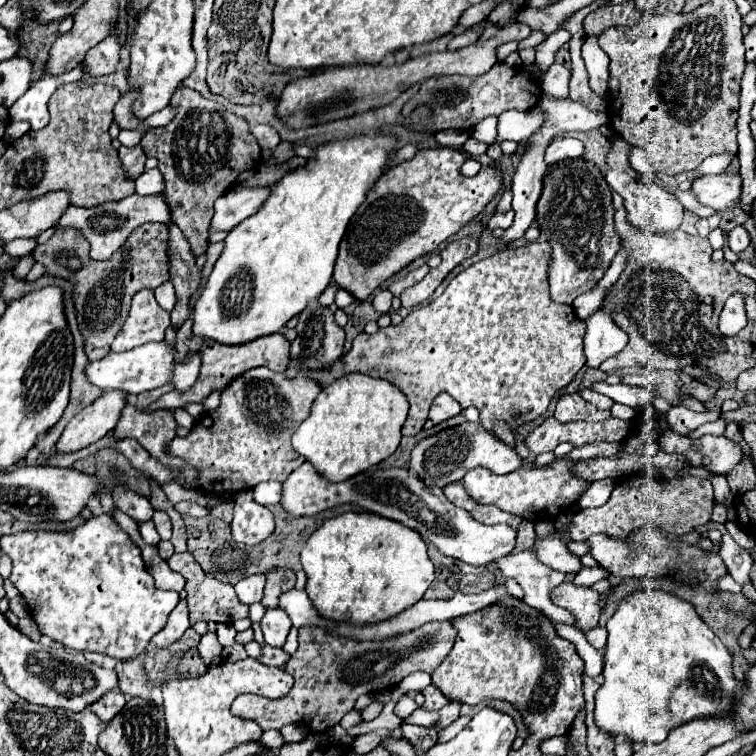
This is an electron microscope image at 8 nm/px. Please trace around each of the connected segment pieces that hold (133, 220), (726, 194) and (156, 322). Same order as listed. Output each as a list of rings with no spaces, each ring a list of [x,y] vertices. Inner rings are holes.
[[[127,196],[119,202],[107,202],[101,204],[97,208],[79,208],[79,206],[71,206],[65,210],[65,214],[61,216],[61,220],[57,222],[57,226],[73,226],[79,228],[85,238],[91,244],[91,258],[93,260],[107,260],[119,246],[123,246],[125,238],[141,224],[145,222],[161,222],[161,224],[171,224],[171,210],[165,202],[163,196]]]
[[[739,174],[699,176],[693,180],[691,192],[699,200],[699,204],[711,206],[715,211],[722,212],[739,204],[741,176]]]
[[[145,288],[133,296],[131,312],[111,344],[113,352],[131,350],[147,342],[161,342],[165,330],[169,328],[169,314],[155,302],[153,290]]]

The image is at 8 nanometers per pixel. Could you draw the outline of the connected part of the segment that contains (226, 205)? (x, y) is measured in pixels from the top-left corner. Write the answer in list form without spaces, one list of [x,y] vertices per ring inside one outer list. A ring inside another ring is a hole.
[[[263,187],[229,190],[215,202],[217,210],[211,220],[211,230],[233,230],[267,202],[269,192],[269,188]]]

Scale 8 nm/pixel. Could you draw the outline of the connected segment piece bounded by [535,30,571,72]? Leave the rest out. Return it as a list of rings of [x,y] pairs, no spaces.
[[[559,30],[559,32],[547,36],[547,40],[541,42],[541,44],[535,48],[535,50],[537,50],[537,60],[535,60],[537,68],[539,68],[541,72],[547,72],[547,68],[549,68],[549,66],[553,64],[553,60],[555,60],[555,52],[557,52],[565,42],[569,42],[569,40],[571,40],[571,32],[567,32],[567,30]]]

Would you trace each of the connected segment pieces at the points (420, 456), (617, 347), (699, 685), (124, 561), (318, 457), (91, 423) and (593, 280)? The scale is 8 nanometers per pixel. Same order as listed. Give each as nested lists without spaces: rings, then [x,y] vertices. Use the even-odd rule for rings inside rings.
[[[465,422],[459,428],[451,428],[421,440],[411,452],[411,470],[427,484],[445,488],[447,484],[459,482],[471,468],[483,466],[493,474],[509,474],[521,466],[521,458],[515,450],[511,450],[505,442],[497,440],[491,432],[487,432],[481,424]]]
[[[599,308],[587,318],[587,334],[585,334],[585,366],[587,368],[599,368],[603,360],[609,356],[615,356],[621,352],[627,344],[627,334],[605,312],[605,308]]]
[[[637,590],[627,596],[607,622],[607,634],[603,684],[595,692],[595,724],[605,734],[625,736],[631,744],[663,742],[673,728],[685,722],[729,716],[733,704],[743,696],[743,686],[733,676],[727,648],[689,602],[669,592]]]
[[[105,514],[85,520],[73,532],[3,536],[1,550],[13,560],[9,580],[25,598],[39,632],[67,650],[89,650],[117,660],[137,658],[179,604],[177,592],[155,588],[141,550]]]
[[[349,374],[323,388],[311,416],[295,430],[291,444],[299,456],[315,466],[317,474],[337,484],[377,466],[397,450],[407,410],[407,398],[397,386],[367,374]]]
[[[113,390],[105,392],[101,398],[97,398],[91,406],[81,410],[63,430],[59,442],[57,442],[57,454],[69,454],[77,452],[85,446],[95,444],[101,440],[107,432],[111,432],[119,420],[119,412],[125,406],[125,392]]]
[[[565,160],[557,166],[549,166],[543,194],[537,202],[537,222],[541,234],[551,242],[553,256],[549,266],[551,300],[559,304],[573,304],[573,300],[589,292],[603,278],[611,266],[613,256],[619,252],[619,236],[613,228],[611,190],[601,170],[583,160]]]

